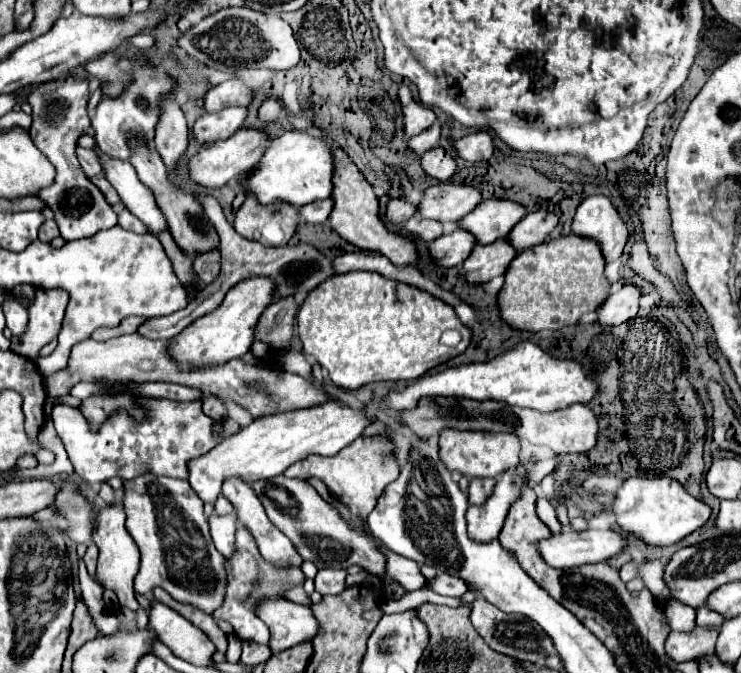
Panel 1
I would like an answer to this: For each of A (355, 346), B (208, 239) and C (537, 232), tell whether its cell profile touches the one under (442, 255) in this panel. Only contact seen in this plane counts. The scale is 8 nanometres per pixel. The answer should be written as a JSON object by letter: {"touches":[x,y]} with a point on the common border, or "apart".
{"A":"apart","B":"apart","C":"apart"}

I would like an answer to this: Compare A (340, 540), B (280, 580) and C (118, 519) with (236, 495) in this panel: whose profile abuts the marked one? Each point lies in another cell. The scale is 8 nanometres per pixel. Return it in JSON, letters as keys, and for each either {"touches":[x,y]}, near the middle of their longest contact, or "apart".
{"A":{"touches":[274,523]},"B":{"touches":[260,552]},"C":"apart"}

